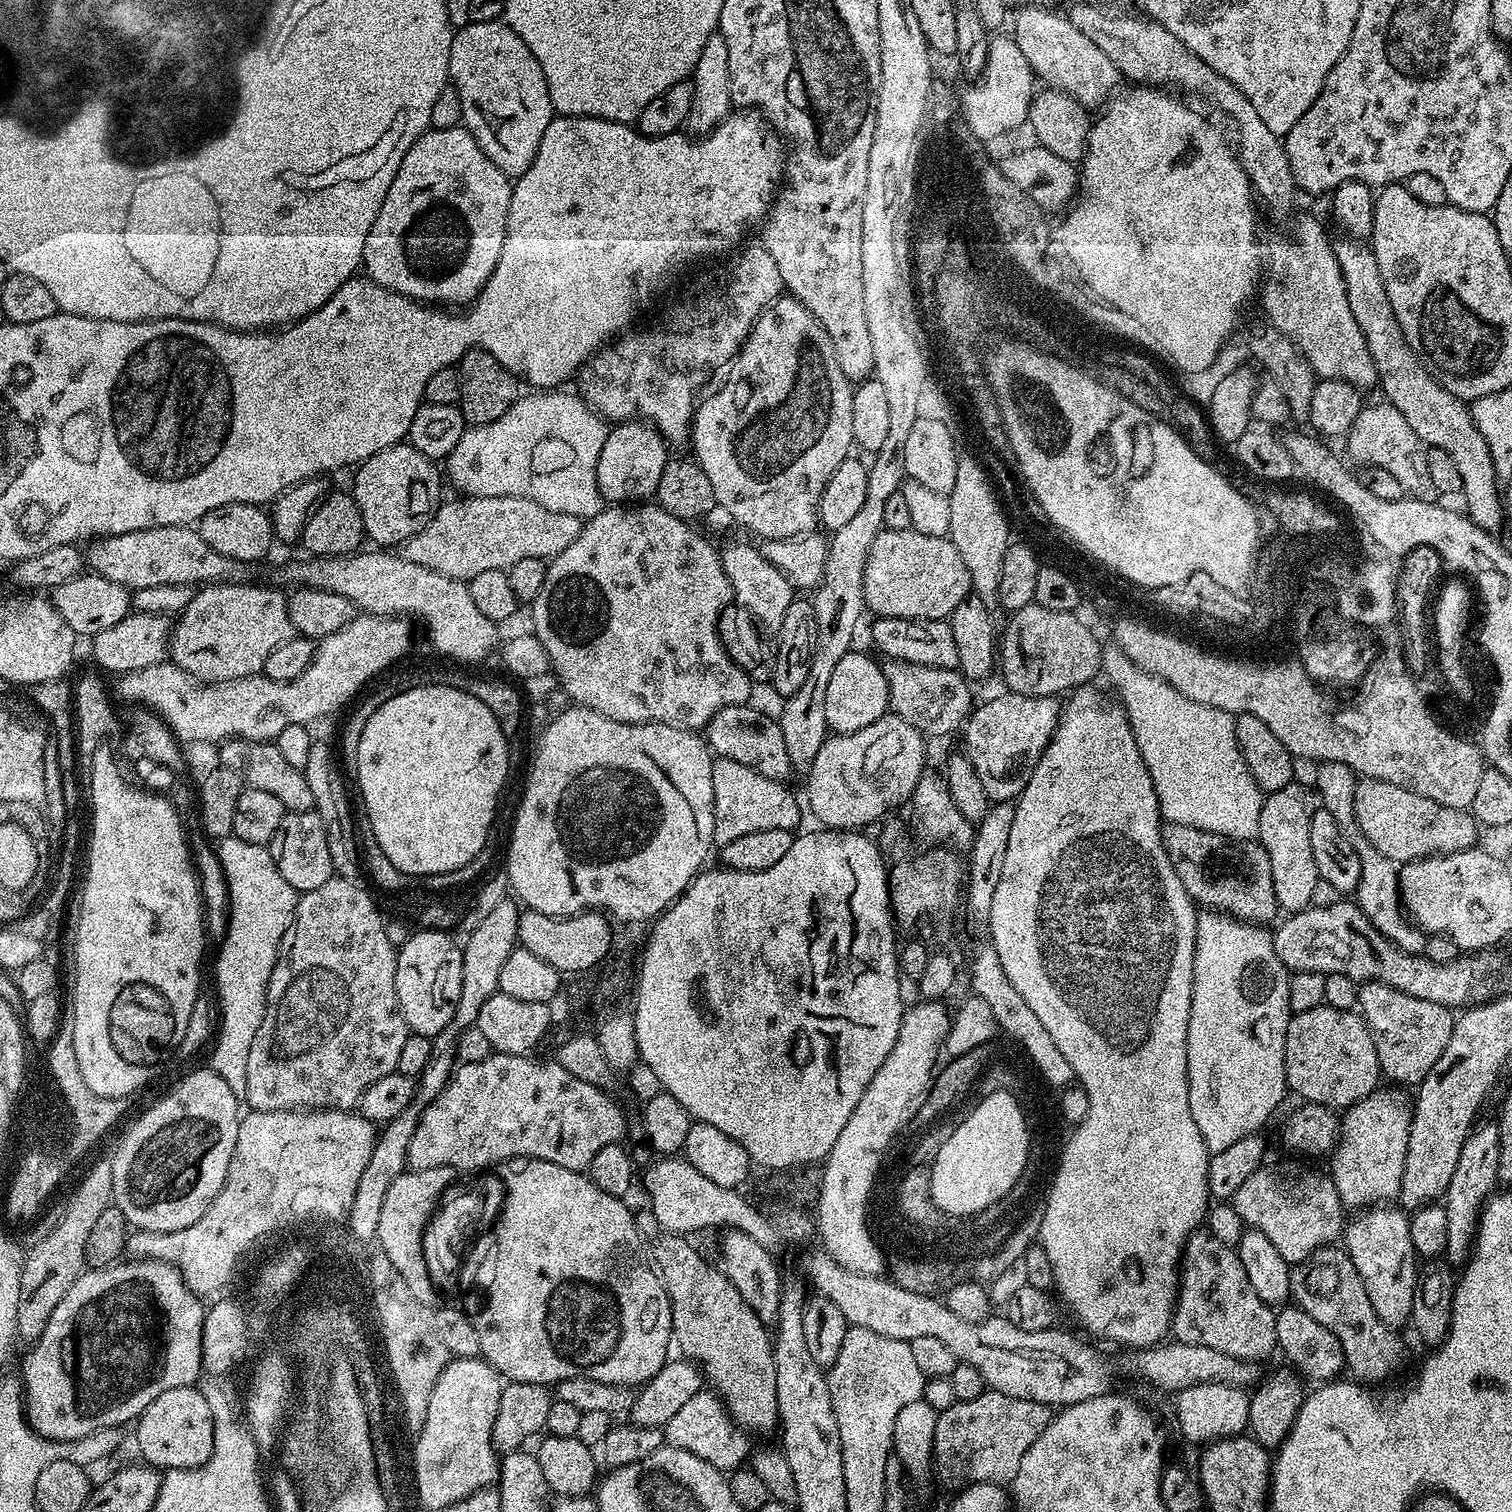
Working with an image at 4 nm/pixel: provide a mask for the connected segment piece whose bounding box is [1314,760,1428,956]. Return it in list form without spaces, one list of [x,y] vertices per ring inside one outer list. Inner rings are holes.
[[[1329,760],[1317,763],[1315,768],[1314,792],[1319,803],[1333,816],[1334,822],[1338,822],[1342,834],[1346,834],[1347,840],[1350,841],[1350,846],[1354,846],[1354,850],[1358,850],[1358,858],[1362,864],[1362,876],[1358,878],[1354,903],[1360,907],[1362,914],[1366,914],[1368,921],[1391,944],[1400,947],[1401,952],[1409,952],[1411,956],[1421,955],[1428,936],[1408,919],[1404,905],[1400,903],[1400,873],[1397,861],[1386,858],[1386,854],[1382,854],[1382,850],[1374,847],[1370,838],[1366,838],[1366,834],[1362,834],[1362,826],[1358,826],[1358,818],[1354,814],[1354,790],[1358,779],[1356,773],[1350,766],[1346,766],[1342,762],[1330,762]]]

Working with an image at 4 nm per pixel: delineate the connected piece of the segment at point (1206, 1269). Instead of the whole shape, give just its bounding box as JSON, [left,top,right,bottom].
[1170,1230,1277,1362]

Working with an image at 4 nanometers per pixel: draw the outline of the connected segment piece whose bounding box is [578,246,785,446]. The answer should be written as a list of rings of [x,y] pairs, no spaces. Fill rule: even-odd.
[[[741,247],[724,258],[729,260],[721,259],[719,261],[721,264],[717,268],[702,273],[681,294],[680,301],[657,324],[652,324],[649,328],[640,328],[637,332],[625,331],[619,338],[595,352],[580,367],[578,373],[580,399],[597,416],[603,416],[605,421],[647,422],[664,437],[669,445],[675,446],[683,440],[685,443],[692,431],[692,418],[696,414],[698,397],[705,391],[704,383],[720,367],[723,369],[731,365],[739,354],[740,347],[752,333],[756,320],[775,300],[779,300],[785,291],[782,274],[778,274],[778,265],[774,263],[774,258],[770,258],[770,254],[764,247],[755,247]]]

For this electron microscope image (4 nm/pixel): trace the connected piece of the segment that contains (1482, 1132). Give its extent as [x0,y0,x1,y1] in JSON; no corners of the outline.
[1442,1123,1499,1266]

